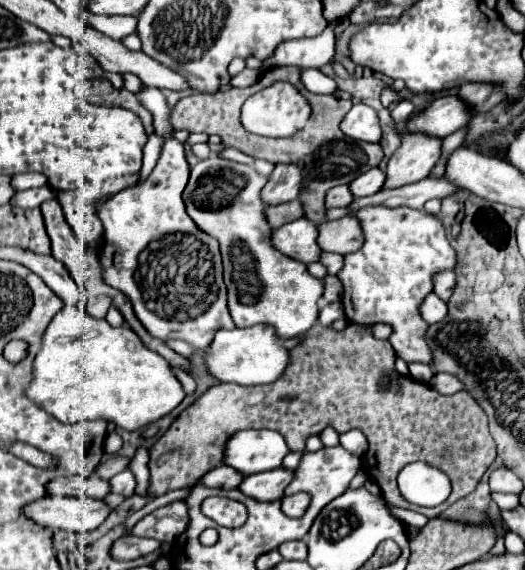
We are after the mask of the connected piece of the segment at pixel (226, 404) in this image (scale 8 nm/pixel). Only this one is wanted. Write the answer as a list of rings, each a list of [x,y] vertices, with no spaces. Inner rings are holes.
[[[315,324],[309,332],[303,334],[303,340],[291,350],[291,362],[287,370],[271,384],[267,386],[237,386],[237,384],[215,384],[207,392],[203,392],[191,406],[187,406],[169,426],[169,430],[153,444],[149,450],[149,488],[147,496],[157,498],[163,496],[171,490],[183,490],[189,486],[195,486],[197,480],[209,472],[211,468],[221,464],[221,454],[225,448],[225,442],[231,434],[237,430],[247,430],[247,428],[271,428],[283,434],[289,452],[303,452],[305,450],[305,440],[309,436],[321,434],[327,426],[333,426],[339,434],[359,428],[369,440],[369,447],[364,458],[361,458],[363,470],[369,474],[371,480],[381,484],[383,498],[395,506],[403,506],[415,512],[425,514],[427,518],[437,518],[443,510],[447,510],[451,504],[455,504],[459,498],[471,494],[485,474],[485,470],[491,466],[495,460],[495,440],[489,434],[487,426],[487,416],[481,410],[481,406],[469,396],[469,392],[461,390],[459,394],[439,394],[431,386],[423,382],[415,382],[409,378],[395,378],[391,388],[381,392],[377,382],[379,376],[385,372],[393,372],[395,366],[395,350],[391,348],[389,340],[377,340],[371,334],[371,328],[359,326],[359,324],[349,324],[345,330],[337,332],[333,328],[323,328],[321,324]],[[249,396],[263,396],[259,404],[249,404]],[[415,460],[423,460],[427,464],[445,472],[451,480],[453,492],[443,502],[441,506],[435,508],[423,508],[407,502],[399,488],[397,488],[397,474],[399,470]]]

